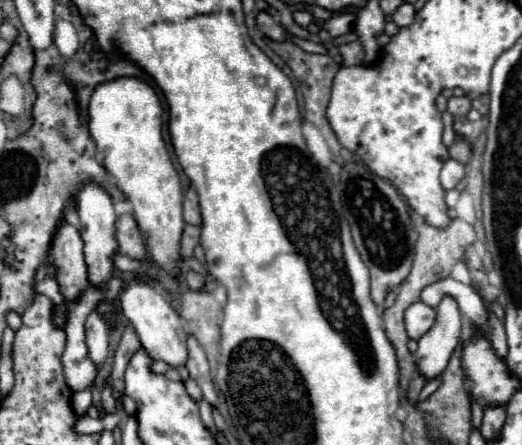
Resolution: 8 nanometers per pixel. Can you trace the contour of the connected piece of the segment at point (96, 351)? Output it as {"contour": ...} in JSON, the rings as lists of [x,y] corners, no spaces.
{"contour":[[[92,312],[86,320],[86,346],[90,352],[90,360],[100,370],[108,358],[108,326],[98,312]]]}

